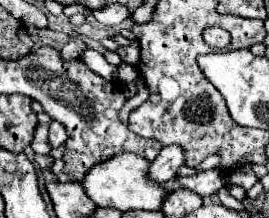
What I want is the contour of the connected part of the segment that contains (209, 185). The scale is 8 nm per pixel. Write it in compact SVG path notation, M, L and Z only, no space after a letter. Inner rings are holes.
M208 169L190 177L176 177L174 179L180 187L192 189L194 193L198 193L200 197L208 197L214 195L220 187L224 187L224 175L216 169Z

